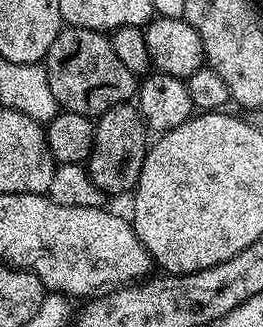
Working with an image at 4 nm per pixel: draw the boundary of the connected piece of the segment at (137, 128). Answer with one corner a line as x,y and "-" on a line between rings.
124,101
96,118
93,126
93,150
89,152
87,168
89,178
107,195
125,193
136,189
139,171
147,152
147,130
136,104

